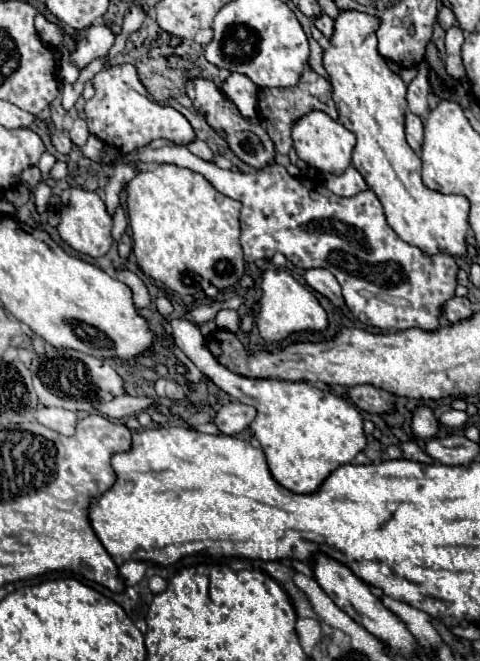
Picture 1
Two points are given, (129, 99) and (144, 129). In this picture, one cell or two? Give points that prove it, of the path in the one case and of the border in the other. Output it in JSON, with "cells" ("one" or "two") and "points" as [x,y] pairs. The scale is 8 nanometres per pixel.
{"cells":"one","points":[[136,113]]}

